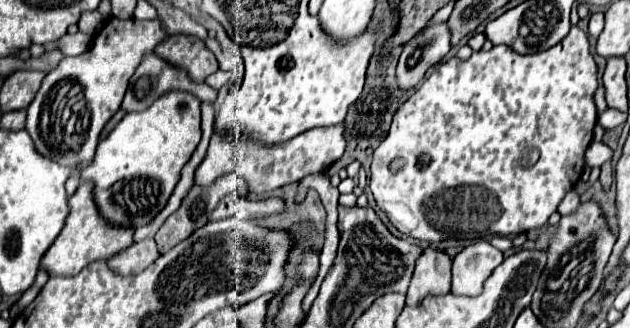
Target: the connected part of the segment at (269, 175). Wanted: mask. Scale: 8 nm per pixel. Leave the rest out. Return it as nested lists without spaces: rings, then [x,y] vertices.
[[[328,126],[326,130],[308,130],[290,142],[282,142],[282,146],[262,146],[262,142],[250,142],[250,138],[242,138],[242,134],[222,134],[214,130],[206,160],[196,170],[196,184],[212,184],[218,176],[236,172],[248,182],[250,192],[264,194],[286,184],[298,182],[308,174],[324,172],[332,162],[342,158],[346,148],[344,126]]]

